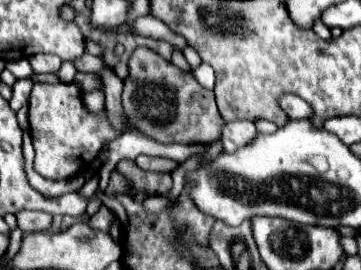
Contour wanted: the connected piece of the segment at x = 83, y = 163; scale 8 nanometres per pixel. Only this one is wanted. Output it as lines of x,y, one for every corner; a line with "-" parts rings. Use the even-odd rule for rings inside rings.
34,83
28,105
28,121
36,149
34,169
46,179
74,177
86,173
98,157
102,143
112,141
116,137
116,131
106,119
106,111
100,111
98,115
88,113
74,83

